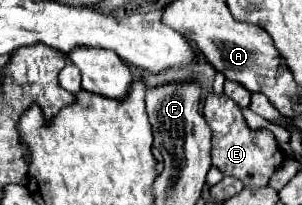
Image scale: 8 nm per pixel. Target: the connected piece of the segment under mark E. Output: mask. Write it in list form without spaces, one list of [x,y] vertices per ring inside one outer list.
[[[213,92],[207,96],[207,102],[203,106],[203,116],[213,132],[213,140],[211,140],[211,160],[213,166],[217,166],[225,176],[233,176],[239,178],[245,186],[267,186],[271,174],[281,166],[283,162],[283,152],[277,148],[275,144],[275,136],[273,132],[267,132],[267,128],[259,128],[259,130],[251,130],[245,122],[245,118],[241,116],[239,106],[223,96],[215,96]]]

